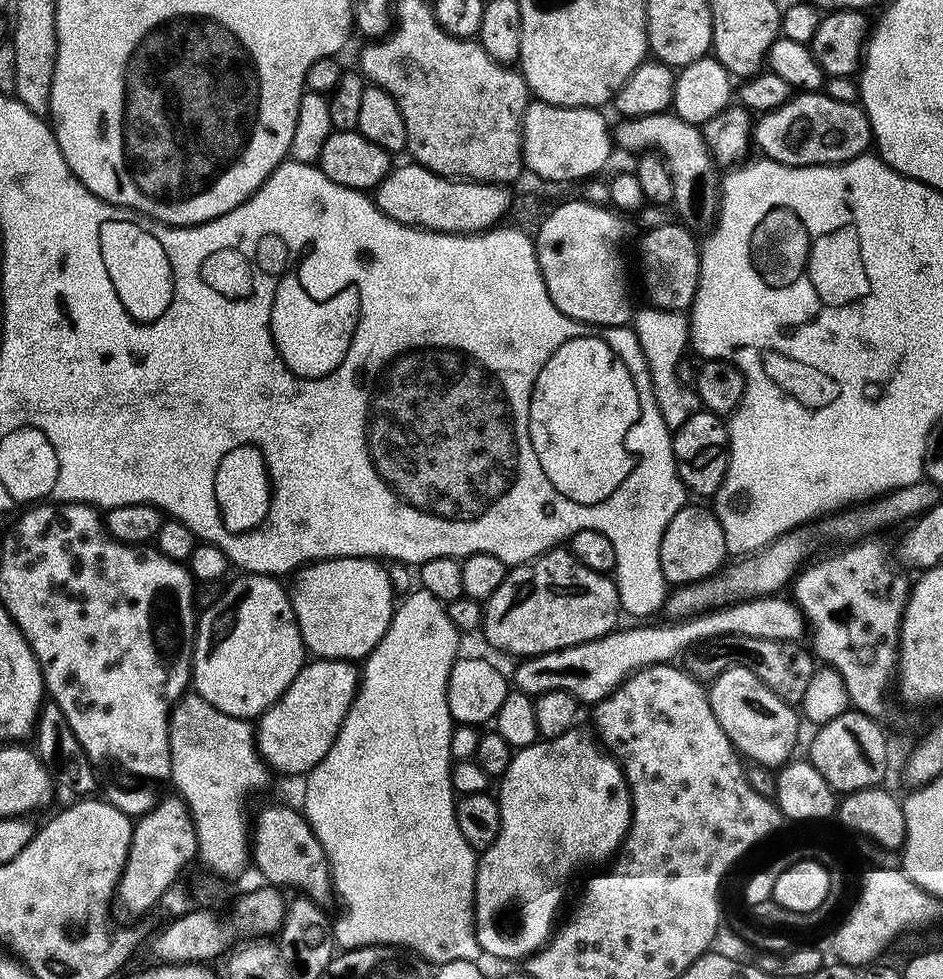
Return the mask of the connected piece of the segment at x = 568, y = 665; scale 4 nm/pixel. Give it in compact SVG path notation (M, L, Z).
M780 594L756 596L752 600L737 600L735 604L701 612L699 616L690 616L687 620L656 625L644 622L641 623L644 624L641 628L621 627L585 644L521 659L517 663L520 665L517 666L516 673L511 673L510 680L515 691L525 692L533 698L550 690L562 690L569 692L577 702L584 703L585 700L589 706L595 706L632 673L640 671L641 668L650 668L653 664L675 661L675 656L683 657L692 650L687 648L692 648L703 640L715 642L721 638L749 636L754 639L799 641L803 632L805 635L806 621L795 603L788 598L783 600L784 598Z

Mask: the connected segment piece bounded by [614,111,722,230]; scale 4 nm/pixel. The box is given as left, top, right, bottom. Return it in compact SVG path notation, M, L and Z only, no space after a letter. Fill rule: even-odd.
M671 111L649 116L629 116L614 128L614 140L628 152L635 154L655 150L664 158L668 174L673 180L672 204L681 221L690 222L693 229L707 229L717 219L718 205L722 200L722 180L716 172L718 165L708 149L704 135L697 125L678 118ZM709 223L709 224L708 224ZM708 224L708 225L707 225Z

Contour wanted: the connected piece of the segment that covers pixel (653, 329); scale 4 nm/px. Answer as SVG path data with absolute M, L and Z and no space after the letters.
M651 306L637 309L632 319L632 329L639 342L640 353L651 378L655 402L669 431L677 430L693 413L699 411L700 403L695 389L682 386L677 375L678 366L688 340L688 317L683 311L660 310Z

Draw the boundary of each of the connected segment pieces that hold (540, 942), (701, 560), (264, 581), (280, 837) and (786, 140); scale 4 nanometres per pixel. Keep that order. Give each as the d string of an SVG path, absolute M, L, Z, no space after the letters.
M583 727L572 728L566 734L562 734L553 740L541 739L539 742L513 751L512 761L506 770L506 774L499 777L500 792L498 791L498 803L500 805L500 829L498 838L486 849L479 853L476 865L476 899L474 901L474 915L476 917L476 937L480 943L481 953L497 956L500 960L520 960L539 952L548 943L554 929L557 927L556 915L560 912L560 903L564 900L564 891L572 880L572 875L579 868L592 868L604 866L609 863L619 852L624 837L628 834L628 827L632 825L632 792L628 788L628 779L624 776L624 770L620 767L620 761L605 750L599 739L591 731L583 732Z
M686 504L667 524L659 546L662 574L670 586L680 587L715 575L727 559L725 534L711 509Z
M240 574L240 577L238 577L229 588L227 585L227 587L221 591L218 602L214 602L214 606L205 608L199 613L196 621L196 645L192 651L191 687L194 689L195 695L201 696L203 700L210 702L210 706L214 706L219 712L227 716L238 716L241 718L259 718L263 716L264 711L266 711L275 700L280 699L281 694L288 689L290 682L294 682L294 678L306 663L304 639L300 633L300 627L296 625L296 615L292 609L289 593L286 591L285 585L283 588L276 580L279 579L272 574Z
M268 804L257 814L256 820L254 816L250 824L250 860L253 865L256 863L269 885L284 890L297 888L297 893L321 906L333 899L331 866L326 851L322 850L322 842L318 842L314 830L297 809L295 812L284 804Z
M824 90L797 91L782 106L763 113L754 124L754 144L767 159L791 168L846 164L873 147L872 127L859 103L836 101Z

